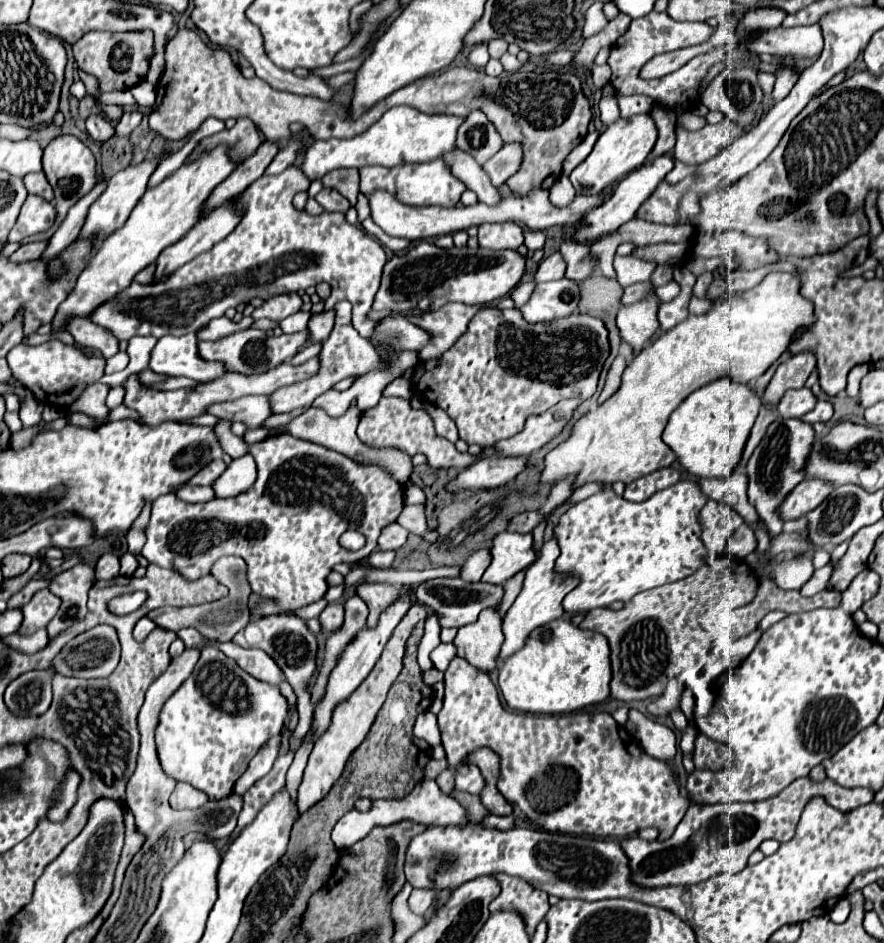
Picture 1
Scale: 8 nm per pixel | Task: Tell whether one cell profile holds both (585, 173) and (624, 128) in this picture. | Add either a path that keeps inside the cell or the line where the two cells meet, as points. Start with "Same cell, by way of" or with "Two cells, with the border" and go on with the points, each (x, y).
Same cell, by way of (608, 149)

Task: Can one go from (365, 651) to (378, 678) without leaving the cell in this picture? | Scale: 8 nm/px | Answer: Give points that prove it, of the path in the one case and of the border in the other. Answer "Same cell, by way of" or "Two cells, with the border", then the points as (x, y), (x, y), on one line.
Two cells, with the border (354, 692), (375, 668), (376, 662), (379, 660), (383, 649), (386, 648), (387, 641), (390, 641), (390, 638)

